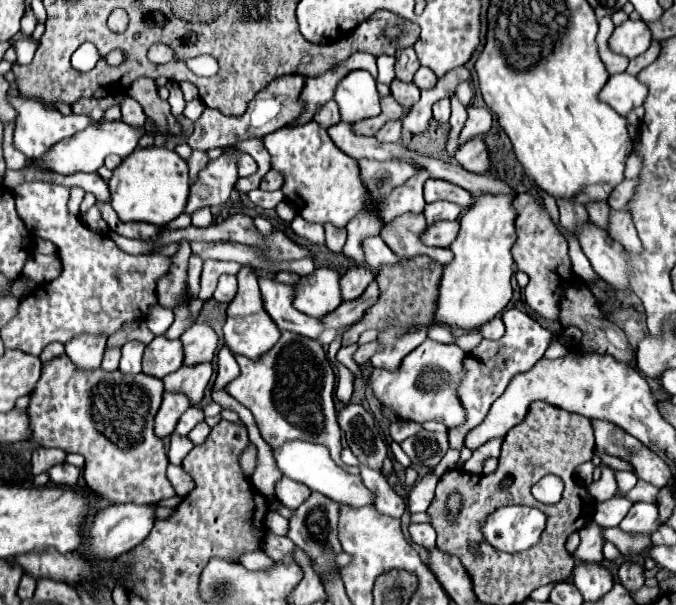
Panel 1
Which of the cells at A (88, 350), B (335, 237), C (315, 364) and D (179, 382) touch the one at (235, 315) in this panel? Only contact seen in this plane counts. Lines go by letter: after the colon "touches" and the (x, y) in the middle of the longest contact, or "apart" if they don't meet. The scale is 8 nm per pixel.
A: apart
B: apart
C: touches (263, 354)
D: apart

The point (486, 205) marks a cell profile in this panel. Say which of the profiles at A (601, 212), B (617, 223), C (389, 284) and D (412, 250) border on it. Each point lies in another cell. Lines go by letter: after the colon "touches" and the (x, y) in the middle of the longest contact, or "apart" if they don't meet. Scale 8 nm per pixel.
A: apart
B: apart
C: touches (438, 294)
D: touches (452, 259)

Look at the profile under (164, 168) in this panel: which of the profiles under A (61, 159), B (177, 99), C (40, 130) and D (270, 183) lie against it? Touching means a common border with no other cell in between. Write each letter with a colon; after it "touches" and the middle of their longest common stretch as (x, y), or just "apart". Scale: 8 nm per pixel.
A: touches (131, 152)
B: apart
C: apart
D: apart

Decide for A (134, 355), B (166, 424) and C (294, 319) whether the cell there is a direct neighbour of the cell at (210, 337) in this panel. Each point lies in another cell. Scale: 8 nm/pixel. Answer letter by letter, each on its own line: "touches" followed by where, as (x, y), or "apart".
A: apart
B: apart
C: apart

